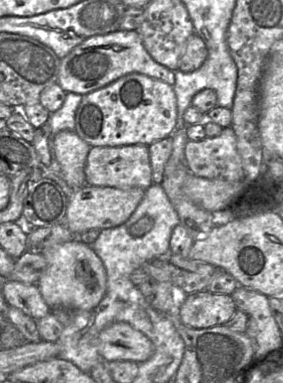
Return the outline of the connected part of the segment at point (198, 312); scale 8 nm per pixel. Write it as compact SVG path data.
M202 290L183 297L178 303L176 315L184 325L203 329L224 325L233 317L236 310L231 295Z

